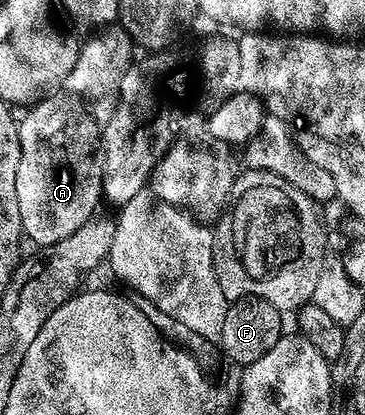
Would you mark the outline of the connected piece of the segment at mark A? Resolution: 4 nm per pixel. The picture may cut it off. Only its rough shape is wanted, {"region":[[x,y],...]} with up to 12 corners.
{"region":[[73,93],[18,122],[16,204],[35,247],[102,195],[99,123]]}

